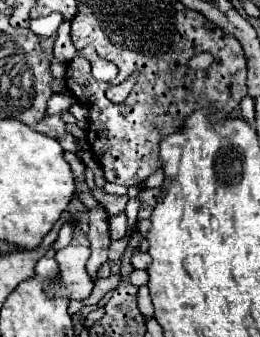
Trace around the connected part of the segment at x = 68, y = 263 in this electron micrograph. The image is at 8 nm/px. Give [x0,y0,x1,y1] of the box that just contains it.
[55,244,93,300]

